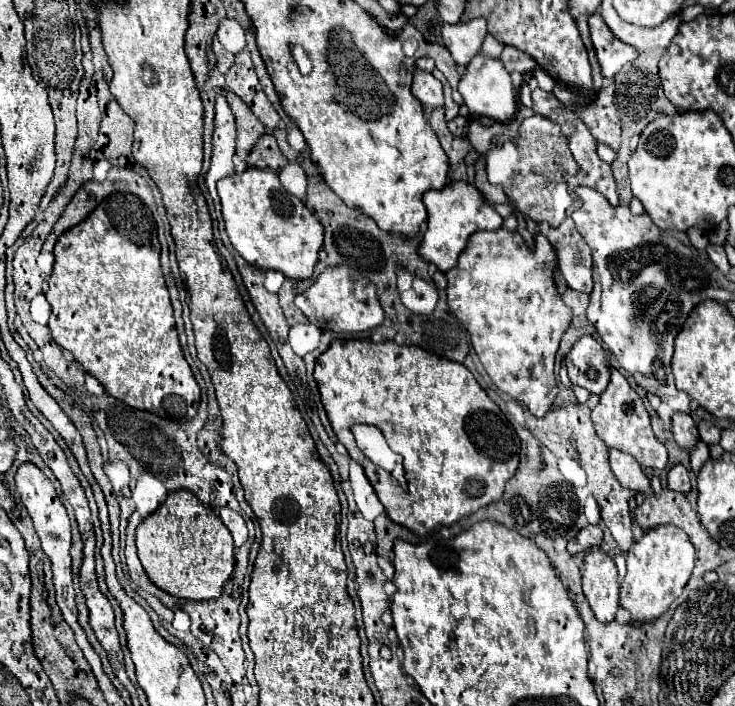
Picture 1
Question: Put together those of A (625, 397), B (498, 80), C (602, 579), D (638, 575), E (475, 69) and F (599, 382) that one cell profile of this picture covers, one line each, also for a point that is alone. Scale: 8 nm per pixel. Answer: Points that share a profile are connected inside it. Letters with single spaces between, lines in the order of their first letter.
A
B E
C
D
F

